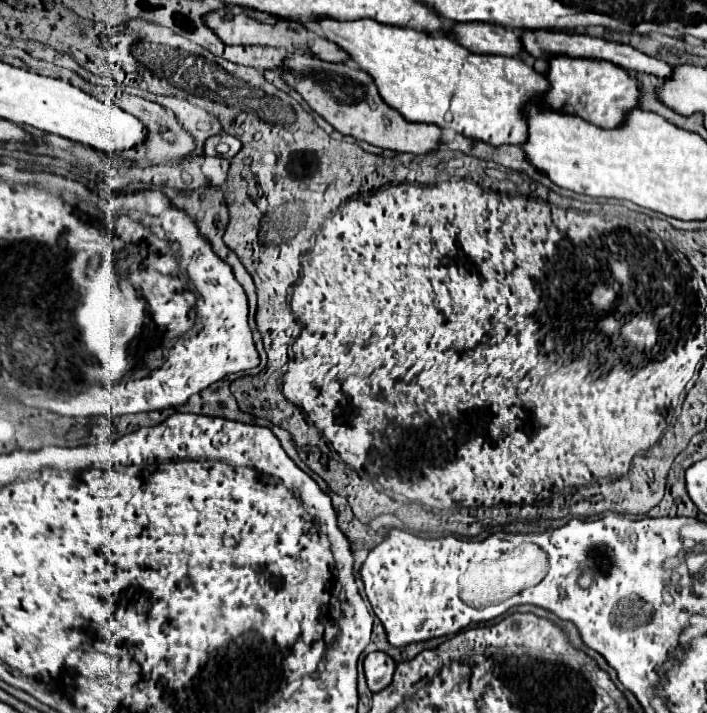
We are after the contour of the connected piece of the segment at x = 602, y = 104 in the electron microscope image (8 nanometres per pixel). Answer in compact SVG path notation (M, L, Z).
M554 56L548 60L546 78L550 90L538 98L542 104L550 106L562 114L576 114L588 122L594 122L602 128L614 128L622 122L622 116L638 106L638 84L622 68L606 60L584 60L572 56Z

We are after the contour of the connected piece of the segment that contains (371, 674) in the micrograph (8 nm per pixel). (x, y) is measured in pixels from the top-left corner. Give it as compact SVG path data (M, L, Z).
M370 652L364 658L364 674L366 674L368 688L372 692L380 692L382 688L386 688L392 682L394 668L396 662L390 660L386 652Z

